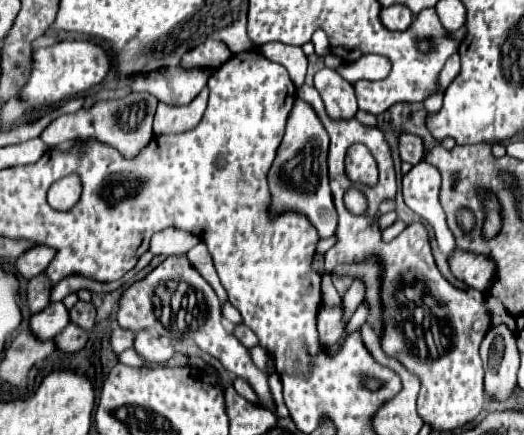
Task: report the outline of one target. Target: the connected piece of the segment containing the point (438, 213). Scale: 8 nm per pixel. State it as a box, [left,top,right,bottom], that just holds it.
[403,163,455,255]

